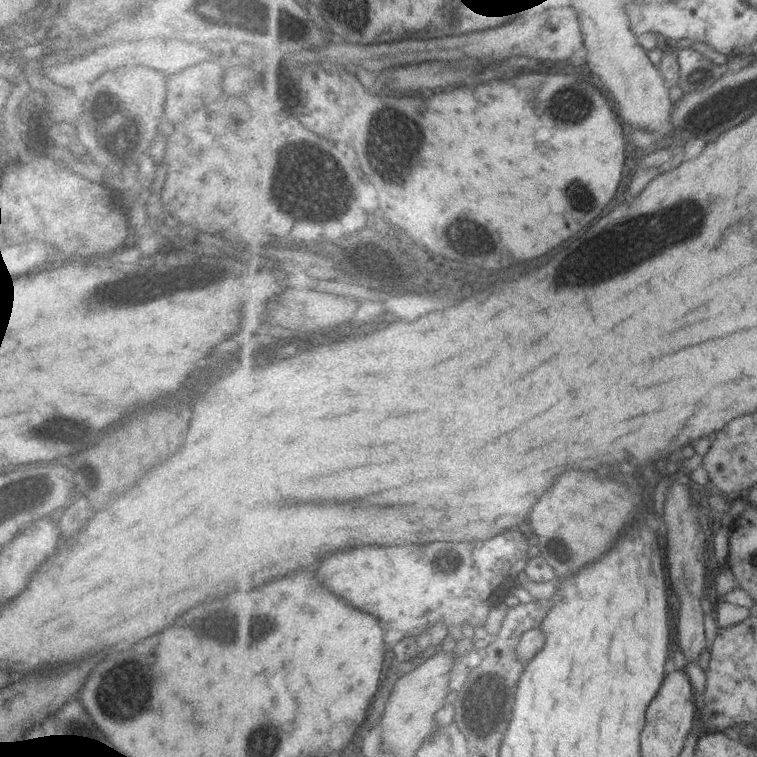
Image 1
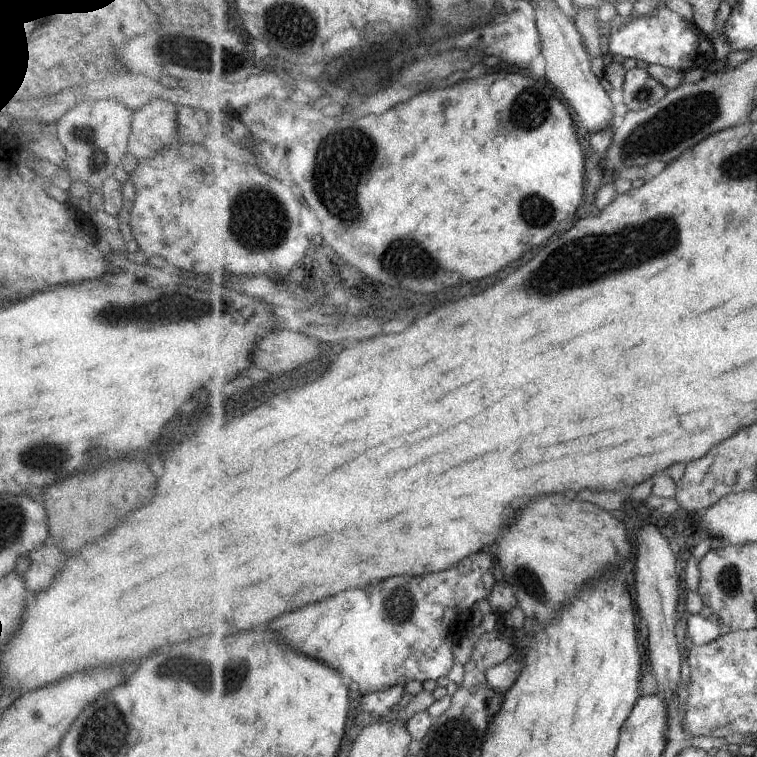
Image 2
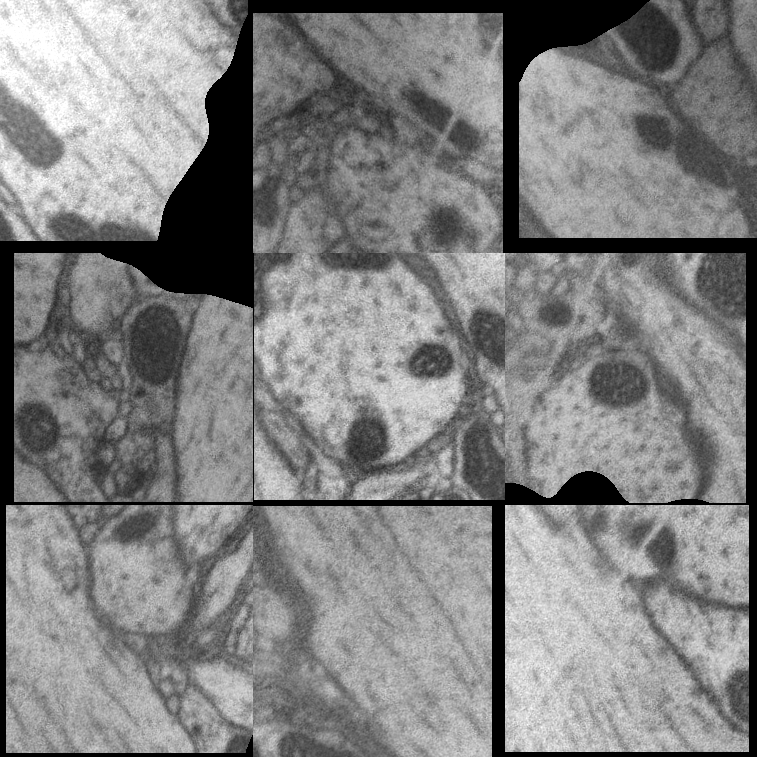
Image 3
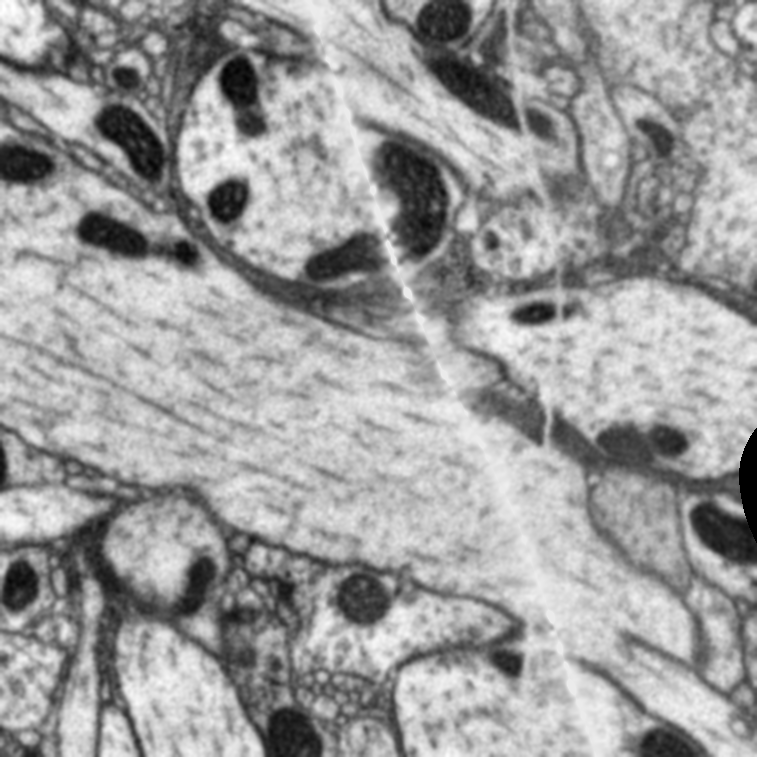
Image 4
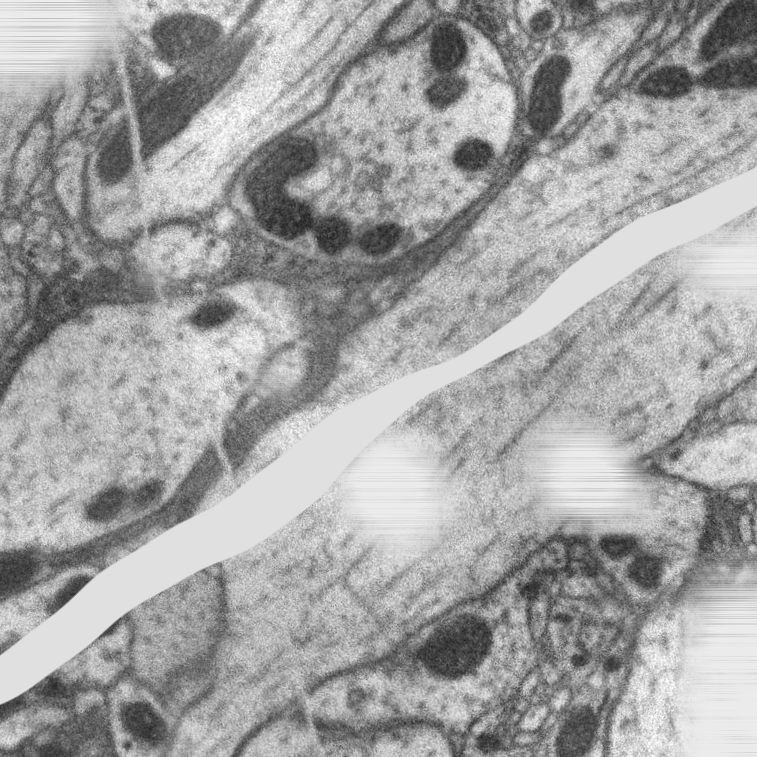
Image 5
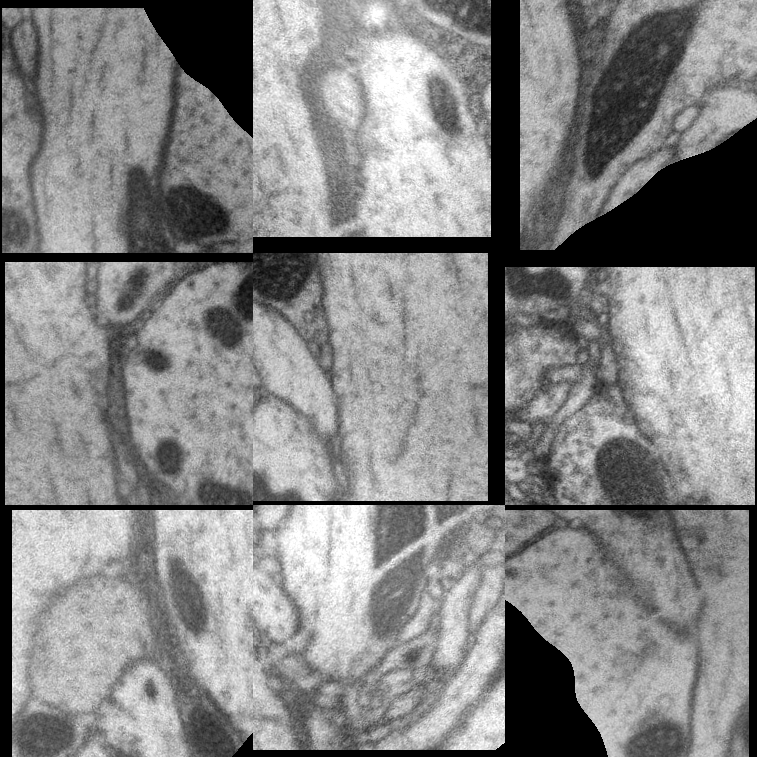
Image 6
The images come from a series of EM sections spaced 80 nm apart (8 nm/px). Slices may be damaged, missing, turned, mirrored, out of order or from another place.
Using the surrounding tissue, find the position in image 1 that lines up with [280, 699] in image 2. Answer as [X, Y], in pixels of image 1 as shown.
[310, 658]

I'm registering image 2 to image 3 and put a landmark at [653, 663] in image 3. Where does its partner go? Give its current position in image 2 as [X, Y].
[293, 588]

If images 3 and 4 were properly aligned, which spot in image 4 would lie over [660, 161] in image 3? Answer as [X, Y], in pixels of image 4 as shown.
[661, 421]

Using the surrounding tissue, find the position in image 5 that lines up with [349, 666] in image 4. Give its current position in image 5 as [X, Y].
[494, 697]

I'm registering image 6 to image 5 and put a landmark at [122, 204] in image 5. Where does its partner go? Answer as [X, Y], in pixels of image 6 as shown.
[353, 617]

